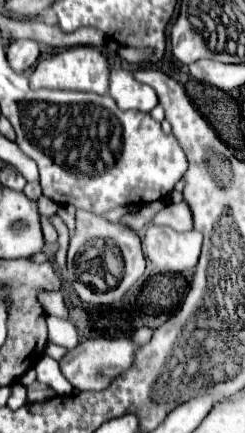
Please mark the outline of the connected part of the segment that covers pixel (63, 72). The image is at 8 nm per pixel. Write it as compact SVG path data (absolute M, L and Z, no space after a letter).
M77 46L55 56L41 60L35 72L29 76L31 88L59 88L59 90L79 90L79 92L95 92L107 94L109 90L109 64L105 56L91 46Z

